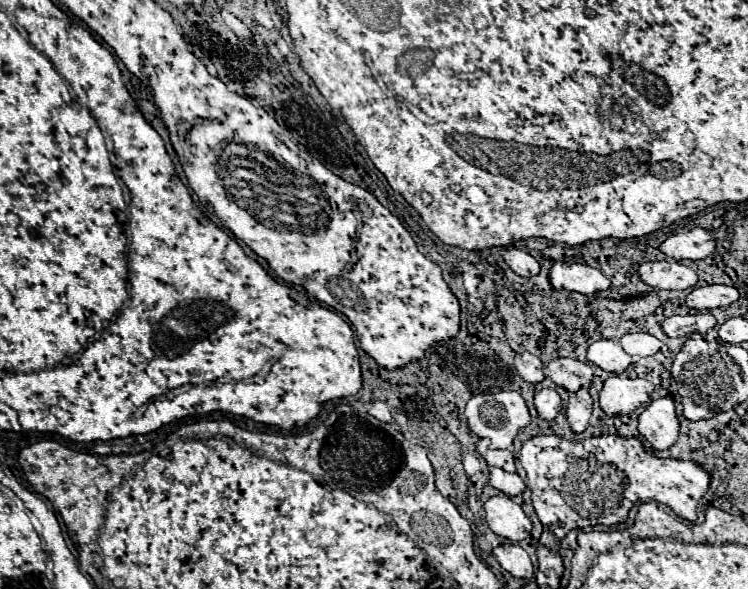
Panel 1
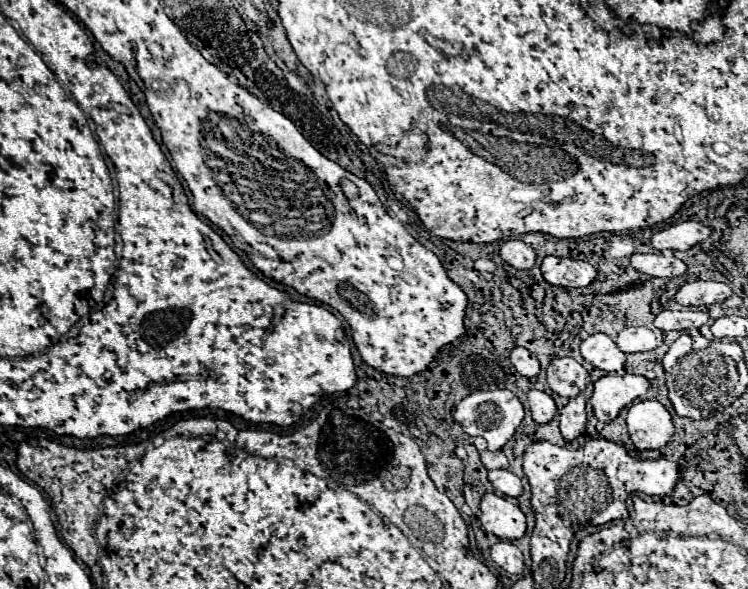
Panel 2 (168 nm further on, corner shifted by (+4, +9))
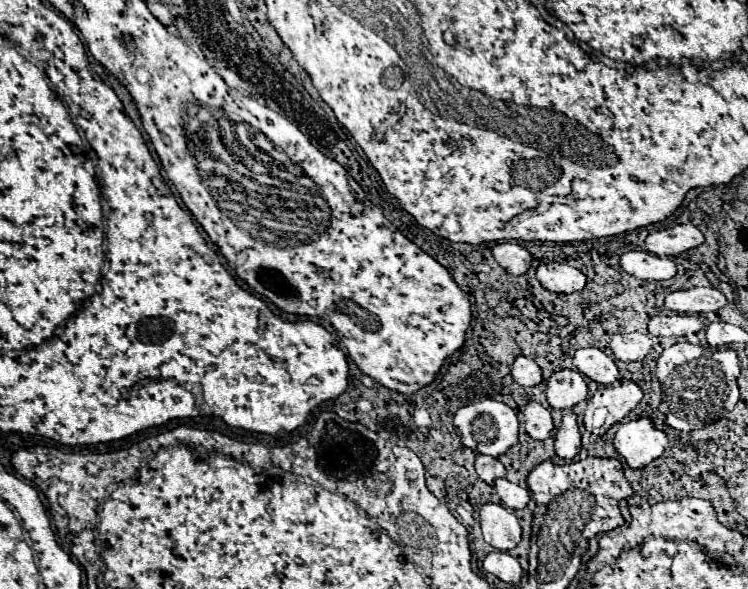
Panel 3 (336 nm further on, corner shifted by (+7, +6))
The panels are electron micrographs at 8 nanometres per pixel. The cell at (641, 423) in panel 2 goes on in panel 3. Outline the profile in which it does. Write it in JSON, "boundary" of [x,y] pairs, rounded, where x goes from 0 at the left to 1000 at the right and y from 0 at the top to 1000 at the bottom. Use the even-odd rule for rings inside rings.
{"boundary":[[[856,706],[829,720],[829,730],[821,740],[821,757],[842,795],[858,795],[885,774],[893,757],[893,744],[874,723],[872,710]]]}

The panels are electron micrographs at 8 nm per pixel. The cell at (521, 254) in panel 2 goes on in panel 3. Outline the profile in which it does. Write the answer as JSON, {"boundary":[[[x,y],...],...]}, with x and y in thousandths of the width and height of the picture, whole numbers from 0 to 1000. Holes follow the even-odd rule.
{"boundary":[[[671,411],[658,421],[663,445],[682,465],[703,465],[711,448],[711,431],[693,411]]]}

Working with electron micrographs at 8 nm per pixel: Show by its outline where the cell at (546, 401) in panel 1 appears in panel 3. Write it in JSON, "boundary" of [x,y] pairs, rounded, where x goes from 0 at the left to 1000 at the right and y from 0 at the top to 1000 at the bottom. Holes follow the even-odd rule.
{"boundary":[[[706,683],[701,696],[701,727],[714,747],[730,747],[738,730],[738,706],[722,683]]]}

